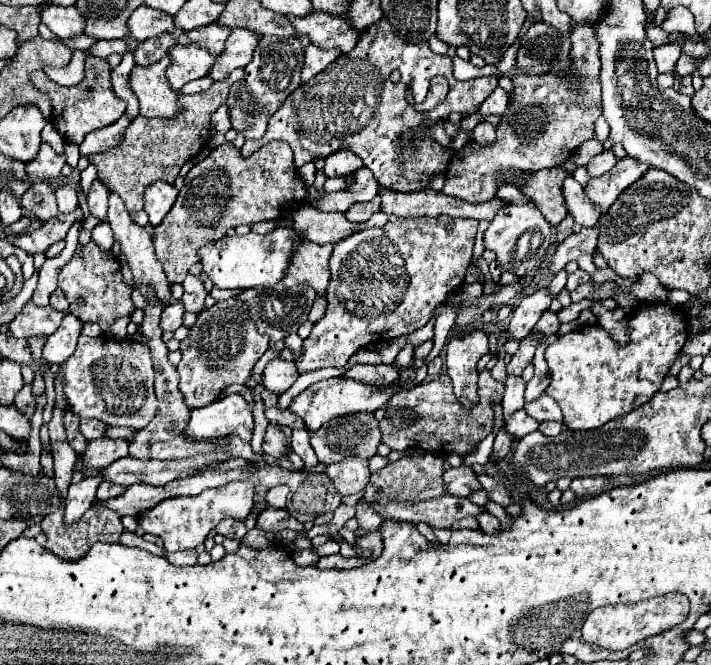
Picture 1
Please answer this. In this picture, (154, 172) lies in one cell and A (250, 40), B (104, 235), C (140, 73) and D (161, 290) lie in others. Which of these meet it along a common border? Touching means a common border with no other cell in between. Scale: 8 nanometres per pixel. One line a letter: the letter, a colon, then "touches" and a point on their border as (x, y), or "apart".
A: touches (229, 75)
B: apart
C: touches (168, 118)
D: touches (122, 200)

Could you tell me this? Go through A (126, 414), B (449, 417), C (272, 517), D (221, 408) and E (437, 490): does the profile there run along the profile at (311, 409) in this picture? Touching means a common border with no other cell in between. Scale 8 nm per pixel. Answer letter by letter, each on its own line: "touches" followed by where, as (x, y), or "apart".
A: apart
B: touches (385, 401)
C: apart
D: apart
E: apart

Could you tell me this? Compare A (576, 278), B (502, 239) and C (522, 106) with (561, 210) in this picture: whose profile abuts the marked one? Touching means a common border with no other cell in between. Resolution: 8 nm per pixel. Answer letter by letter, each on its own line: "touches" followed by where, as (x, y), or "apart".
A: apart
B: touches (541, 212)
C: touches (543, 169)

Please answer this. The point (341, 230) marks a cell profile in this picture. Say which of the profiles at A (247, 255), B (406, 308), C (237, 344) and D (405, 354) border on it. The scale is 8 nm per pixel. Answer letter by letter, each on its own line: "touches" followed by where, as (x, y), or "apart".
A: touches (297, 231)
B: touches (345, 237)
C: apart
D: apart

